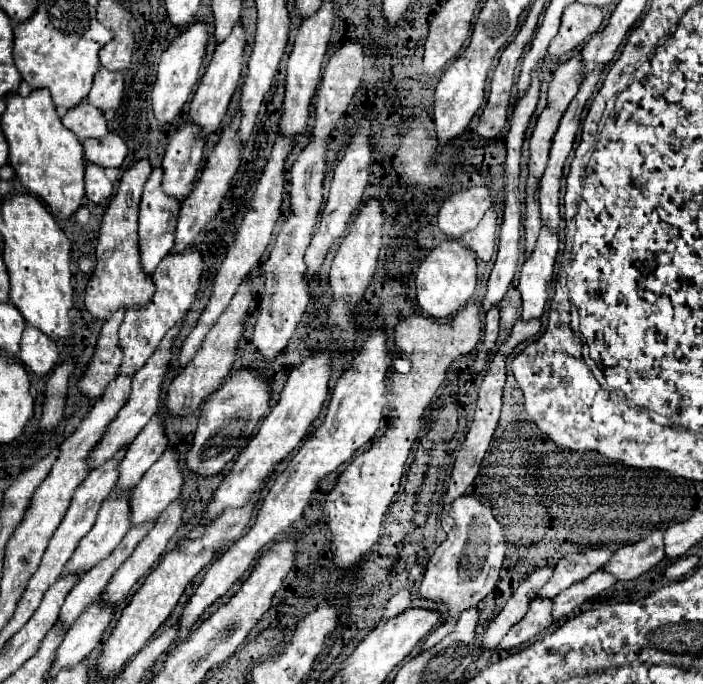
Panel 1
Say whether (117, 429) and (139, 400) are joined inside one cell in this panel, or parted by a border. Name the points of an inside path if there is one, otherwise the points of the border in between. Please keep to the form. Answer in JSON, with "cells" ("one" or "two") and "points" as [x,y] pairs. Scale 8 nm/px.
{"cells":"one","points":[[123,418]]}

